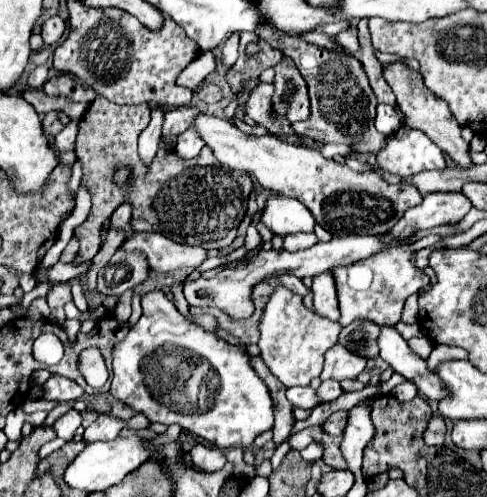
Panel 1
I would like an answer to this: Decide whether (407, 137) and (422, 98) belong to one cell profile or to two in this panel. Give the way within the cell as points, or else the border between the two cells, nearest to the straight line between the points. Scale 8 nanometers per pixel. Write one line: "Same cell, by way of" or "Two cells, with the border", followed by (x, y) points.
Two cells, with the border (404, 124), (424, 132), (445, 155)

